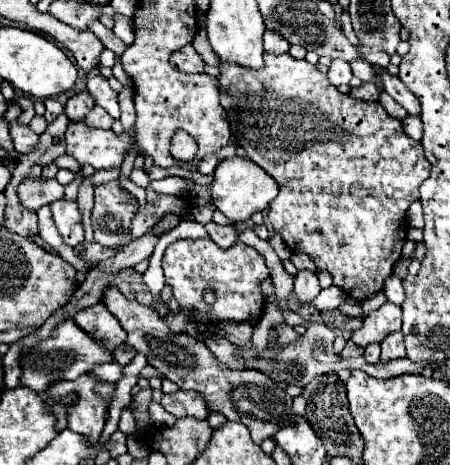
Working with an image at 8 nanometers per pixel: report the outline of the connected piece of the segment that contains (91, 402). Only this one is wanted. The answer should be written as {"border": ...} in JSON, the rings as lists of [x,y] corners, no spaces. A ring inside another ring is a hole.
{"border":[[[81,374],[75,380],[51,382],[45,392],[49,398],[65,398],[67,392],[73,392],[77,396],[77,402],[67,410],[67,426],[89,438],[99,438],[109,408],[109,402],[105,402],[105,398],[95,392],[97,384],[97,376]]]}

